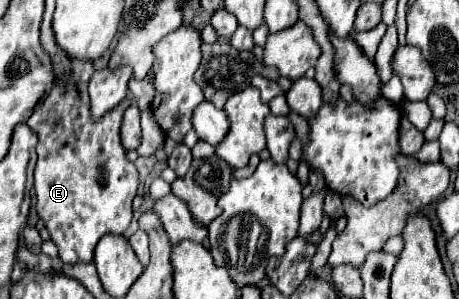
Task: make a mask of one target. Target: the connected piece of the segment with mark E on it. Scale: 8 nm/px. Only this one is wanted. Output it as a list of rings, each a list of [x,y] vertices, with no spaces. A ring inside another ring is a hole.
[[[87,61],[71,63],[73,73],[69,81],[63,87],[55,85],[51,89],[51,93],[27,119],[27,125],[39,137],[35,147],[37,213],[45,221],[51,241],[57,245],[61,261],[91,263],[95,245],[103,235],[121,235],[129,227],[133,217],[131,201],[137,195],[139,173],[127,159],[127,151],[119,139],[121,117],[131,105],[129,99],[109,111],[101,121],[93,123],[89,115],[87,83],[94,67]]]

